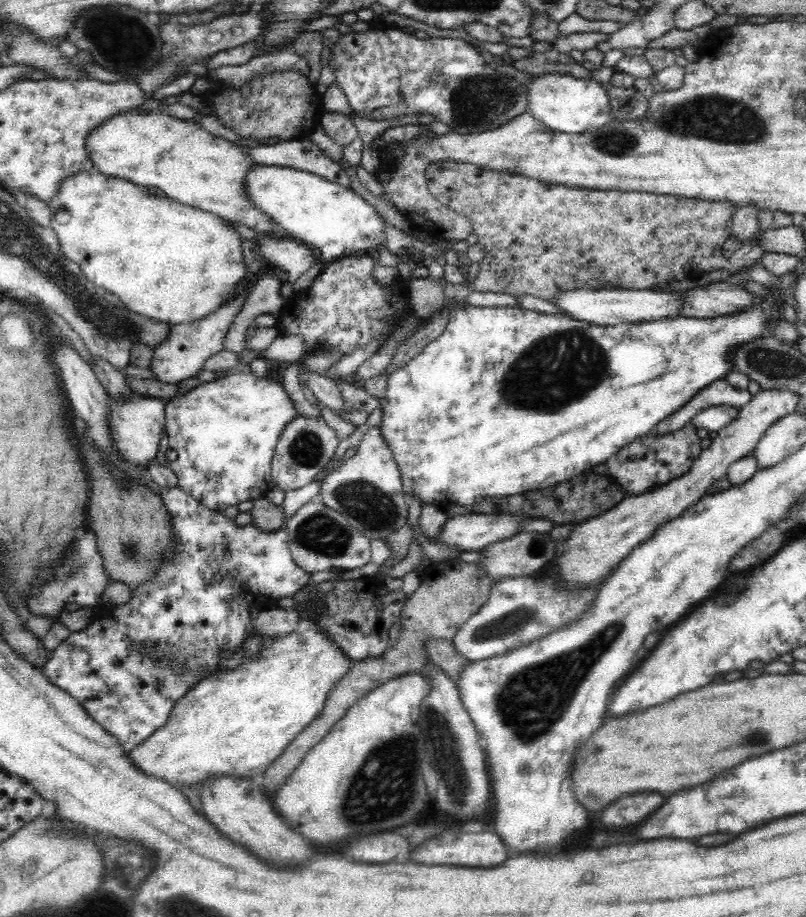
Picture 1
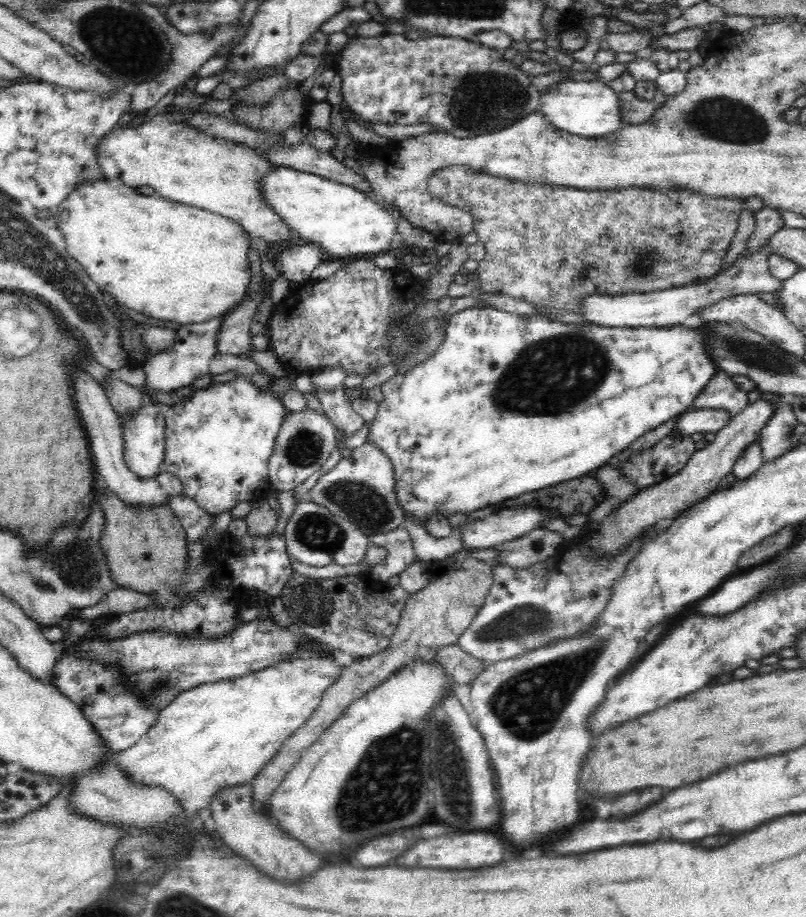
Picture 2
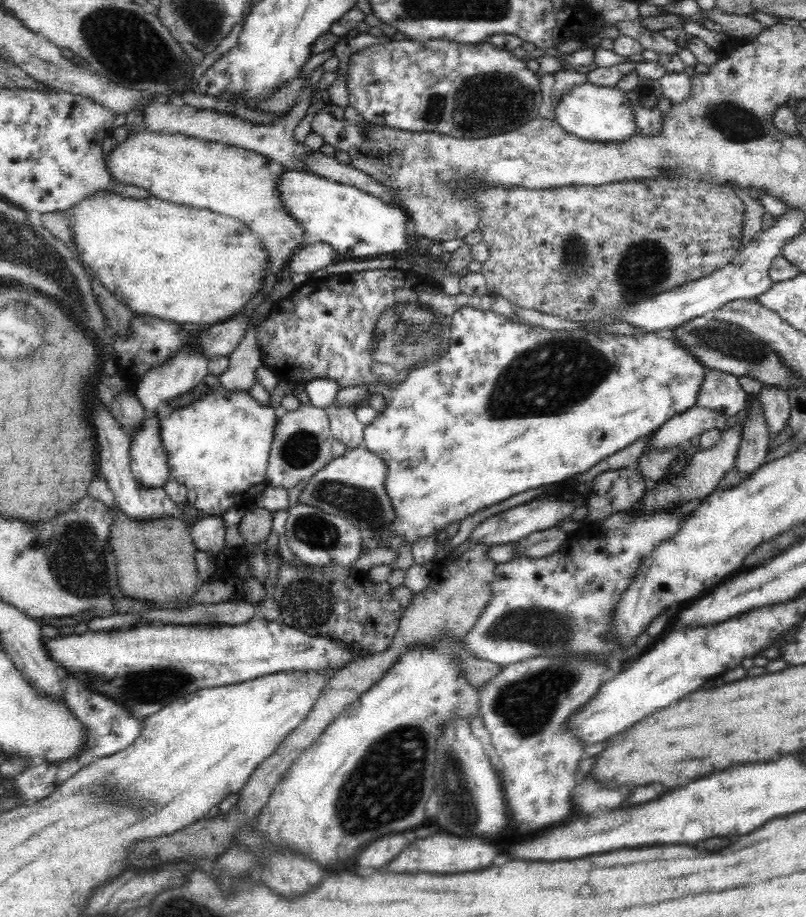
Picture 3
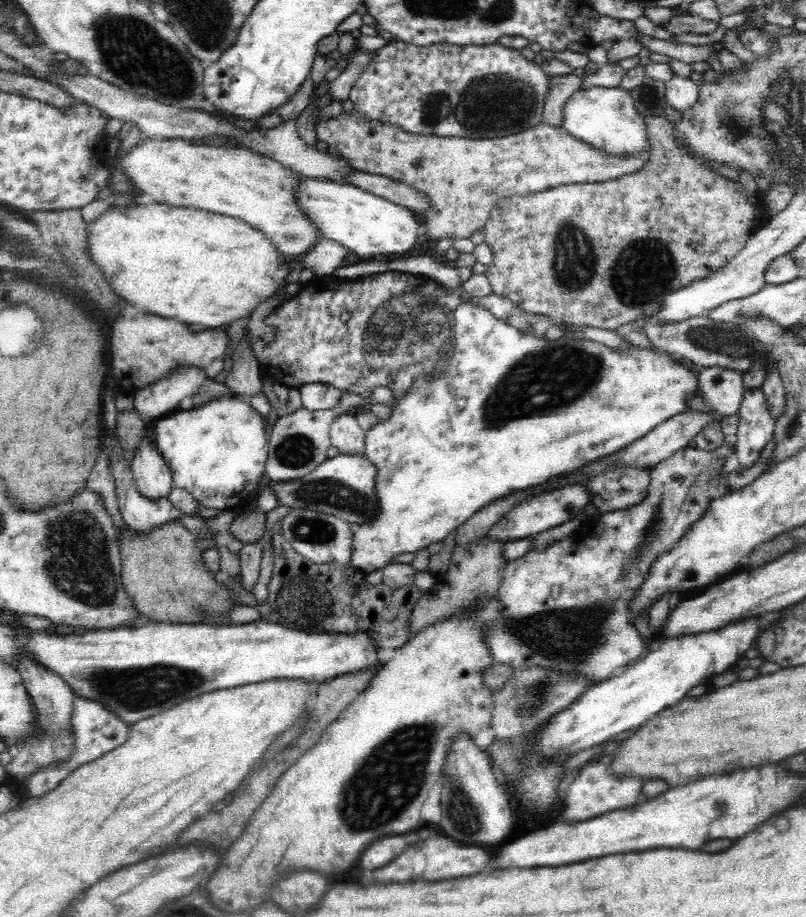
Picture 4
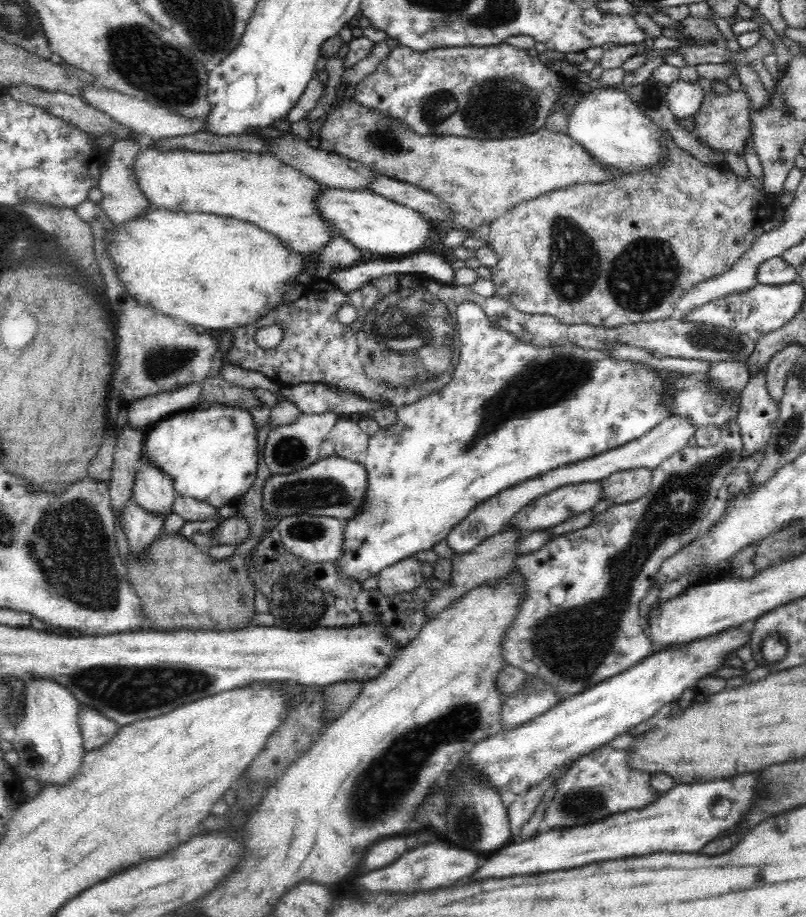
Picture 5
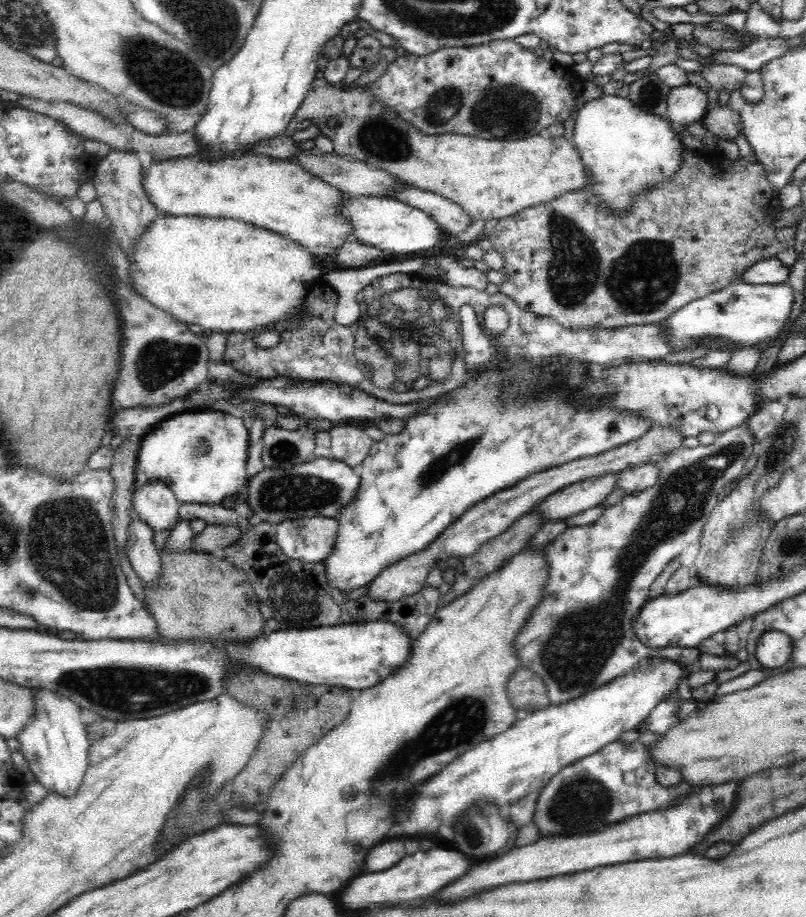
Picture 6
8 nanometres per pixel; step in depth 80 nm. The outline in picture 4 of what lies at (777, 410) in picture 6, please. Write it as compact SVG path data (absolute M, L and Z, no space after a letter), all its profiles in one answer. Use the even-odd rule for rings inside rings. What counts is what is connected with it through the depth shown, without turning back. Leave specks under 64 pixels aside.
M761 386L745 388L738 408L736 456L742 468L755 464L761 450L772 440L775 420Z

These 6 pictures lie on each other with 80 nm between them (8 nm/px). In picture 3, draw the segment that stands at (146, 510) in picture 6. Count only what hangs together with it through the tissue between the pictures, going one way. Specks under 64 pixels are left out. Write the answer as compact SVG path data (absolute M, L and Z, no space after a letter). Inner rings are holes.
M146 412L141 429L132 433L130 438L130 464L134 478L144 488L162 489L171 474L160 439L157 413Z

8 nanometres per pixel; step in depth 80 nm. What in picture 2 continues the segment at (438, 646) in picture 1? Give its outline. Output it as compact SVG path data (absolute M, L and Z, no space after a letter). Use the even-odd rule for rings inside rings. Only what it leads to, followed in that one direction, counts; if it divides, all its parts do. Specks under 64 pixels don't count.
M456 643L437 650L435 659L454 678L456 684L471 686L472 681L485 669L486 663L470 656Z

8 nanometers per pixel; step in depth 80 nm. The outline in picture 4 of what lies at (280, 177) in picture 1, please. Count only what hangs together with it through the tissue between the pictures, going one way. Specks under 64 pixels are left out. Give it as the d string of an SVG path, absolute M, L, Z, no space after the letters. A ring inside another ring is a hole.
M304 178L295 195L300 208L317 228L319 236L339 242L356 259L358 256L363 256L365 260L372 259L377 254L404 254L413 248L422 233L421 221L415 211L352 184Z

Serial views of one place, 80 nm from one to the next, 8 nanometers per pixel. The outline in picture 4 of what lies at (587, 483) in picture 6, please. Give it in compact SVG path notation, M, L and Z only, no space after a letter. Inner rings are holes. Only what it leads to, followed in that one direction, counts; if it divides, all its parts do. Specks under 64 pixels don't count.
M587 483L570 484L554 488L548 492L538 493L514 507L507 515L504 515L504 518L496 521L491 526L487 536L499 538L499 540L508 540L509 542L537 535L546 529L581 516L582 510L590 504L591 494L589 494Z

